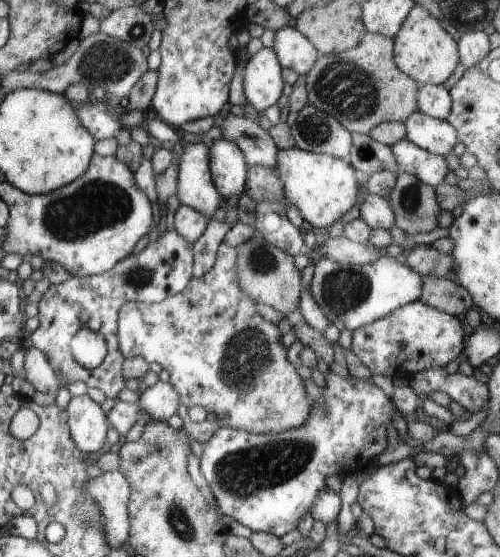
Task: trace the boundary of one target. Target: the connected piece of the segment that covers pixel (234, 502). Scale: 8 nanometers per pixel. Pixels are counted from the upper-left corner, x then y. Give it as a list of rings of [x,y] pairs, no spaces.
[[[330,373],[326,382],[328,388],[323,388],[323,394],[328,412],[319,411],[313,401],[313,410],[302,427],[277,434],[251,434],[222,426],[212,435],[212,439],[204,444],[200,457],[201,475],[209,483],[225,519],[236,520],[253,532],[271,533],[282,539],[283,535],[296,528],[300,519],[310,511],[318,492],[328,488],[326,475],[360,471],[386,449],[388,421],[393,423],[392,411],[396,410],[391,398],[372,381],[356,380],[352,376],[351,379],[342,379]]]

